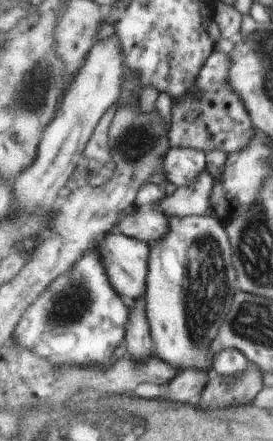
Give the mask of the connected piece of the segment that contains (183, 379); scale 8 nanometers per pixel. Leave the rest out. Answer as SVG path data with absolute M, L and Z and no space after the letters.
M204 370L182 371L167 384L168 388L160 398L182 402L182 404L198 404L208 380L209 373Z

